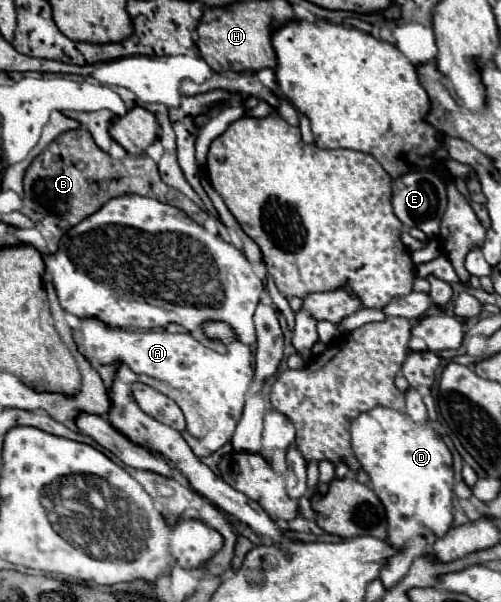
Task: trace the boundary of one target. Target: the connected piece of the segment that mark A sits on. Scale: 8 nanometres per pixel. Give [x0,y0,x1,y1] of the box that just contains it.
[74,319,252,457]

